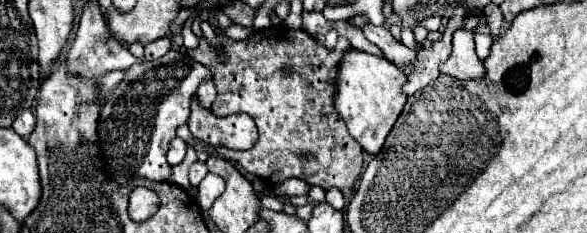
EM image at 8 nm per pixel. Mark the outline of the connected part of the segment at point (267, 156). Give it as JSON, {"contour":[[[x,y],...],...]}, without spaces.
{"contour":[[[286,26],[258,30],[242,42],[232,42],[224,34],[220,38],[224,42],[226,62],[218,62],[206,38],[200,38],[198,48],[187,50],[187,55],[214,72],[218,98],[212,114],[230,116],[246,112],[256,122],[260,136],[248,152],[218,148],[218,154],[238,162],[250,174],[266,180],[266,184],[302,178],[310,186],[324,190],[338,188],[350,198],[362,174],[364,152],[348,136],[350,132],[334,108],[334,76],[338,74],[338,60],[352,48],[350,42],[338,38],[336,48],[328,50],[304,30],[290,30]]]}

